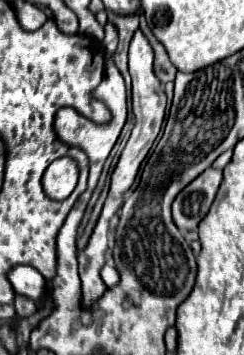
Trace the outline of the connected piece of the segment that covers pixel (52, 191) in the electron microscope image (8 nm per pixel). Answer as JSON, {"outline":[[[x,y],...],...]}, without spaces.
{"outline":[[[60,157],[46,169],[42,177],[44,193],[54,201],[64,201],[74,191],[76,183],[78,183],[78,163],[72,157]]]}

